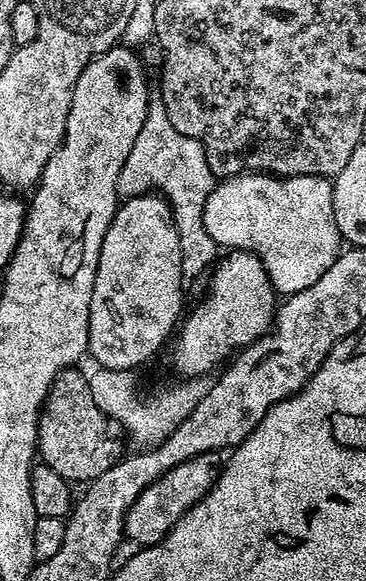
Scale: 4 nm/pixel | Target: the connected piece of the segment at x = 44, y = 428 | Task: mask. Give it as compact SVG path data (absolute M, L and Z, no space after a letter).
M72 366L57 374L39 415L38 459L68 482L93 481L125 455L123 427L104 414L92 381L90 384L79 370Z

